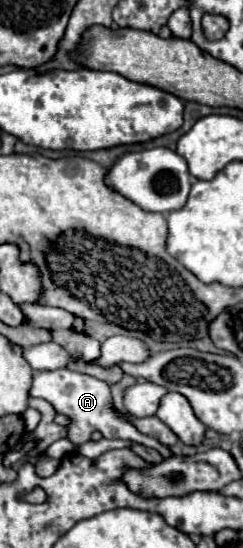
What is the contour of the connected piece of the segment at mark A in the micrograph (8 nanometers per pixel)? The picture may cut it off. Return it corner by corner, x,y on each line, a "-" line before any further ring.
55,369
55,371
35,371
33,373
33,387
31,387
31,397
43,397
49,403
53,403
53,407
57,409
57,413
63,413
71,419
69,425
69,435
67,439
79,447
81,443
91,439
93,431
101,431
103,437
107,439
133,439
145,447
157,449
161,453
161,457
169,459
173,457
173,451
169,447
165,447
163,443
159,443
157,439
145,437
141,433
137,433
137,429
133,425
129,425
127,421
121,421
113,409
109,409
109,405
113,405
111,401
111,393
109,393
109,385
105,381
99,381
95,377
77,373
77,371
69,371
69,369

